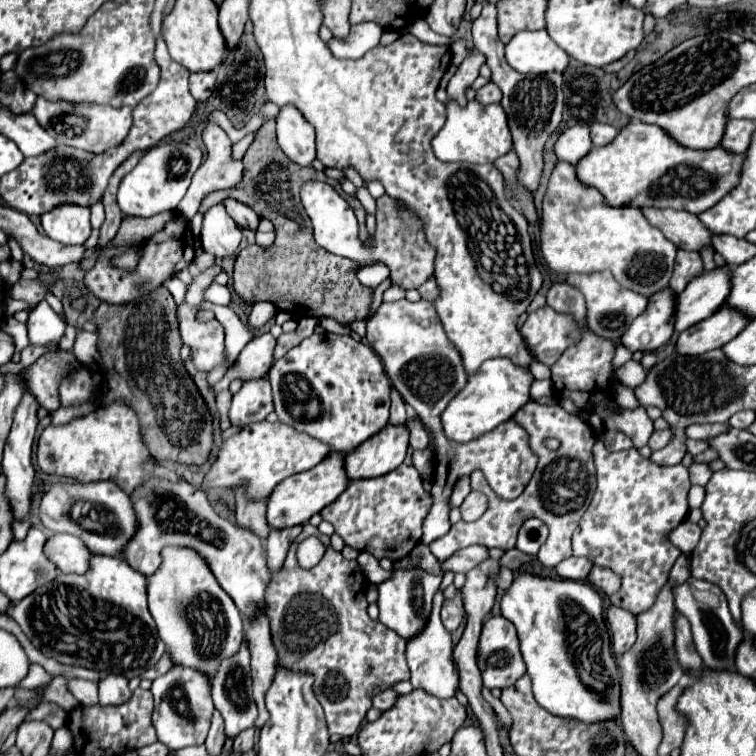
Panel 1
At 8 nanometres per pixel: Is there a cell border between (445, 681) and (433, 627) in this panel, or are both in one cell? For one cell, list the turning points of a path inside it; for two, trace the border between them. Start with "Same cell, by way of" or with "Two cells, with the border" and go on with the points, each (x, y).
Same cell, by way of (440, 677)

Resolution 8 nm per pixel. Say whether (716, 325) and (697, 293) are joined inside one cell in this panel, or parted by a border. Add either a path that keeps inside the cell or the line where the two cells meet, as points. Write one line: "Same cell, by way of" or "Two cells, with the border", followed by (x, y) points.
Two cells, with the border (680, 334), (682, 331), (692, 327), (692, 325), (697, 325), (700, 321), (711, 317), (726, 304)

